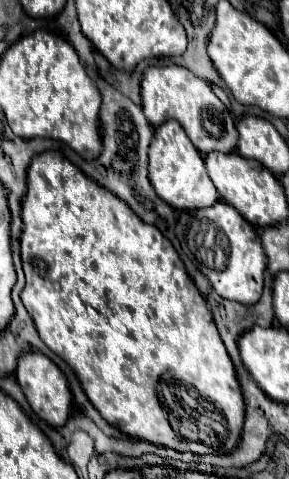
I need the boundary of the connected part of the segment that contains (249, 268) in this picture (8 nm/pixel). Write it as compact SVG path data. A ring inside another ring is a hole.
M217 201L213 207L207 207L207 209L197 209L197 211L191 211L197 219L209 219L213 221L217 227L221 225L223 233L227 235L229 239L229 247L231 247L231 253L229 253L229 263L227 263L227 269L225 271L207 271L207 277L213 285L213 289L223 297L223 299L229 299L229 301L237 301L237 303L245 303L245 305L253 305L259 301L261 297L261 291L263 291L263 273L265 273L265 265L267 265L267 257L265 257L265 251L259 243L259 237L255 233L255 229L235 211L235 207L231 207L229 203L223 203L223 201Z

